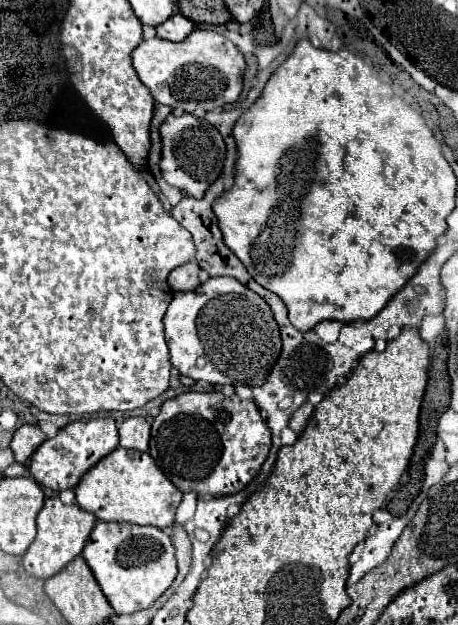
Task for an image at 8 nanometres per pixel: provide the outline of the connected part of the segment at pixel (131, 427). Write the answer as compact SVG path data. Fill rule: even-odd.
M143 417L125 419L119 425L121 447L133 451L147 451L149 449L149 423Z

